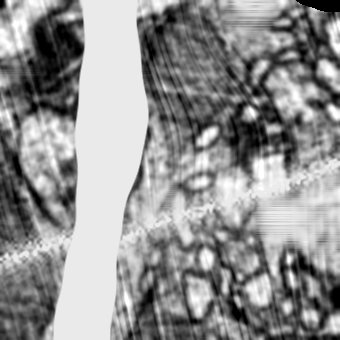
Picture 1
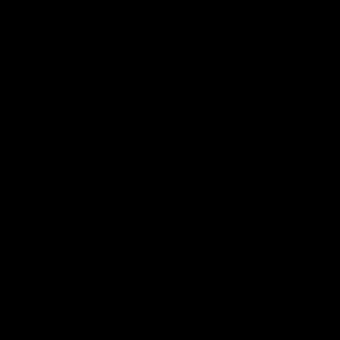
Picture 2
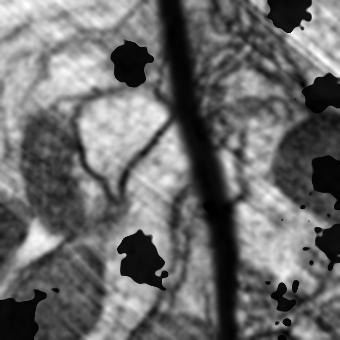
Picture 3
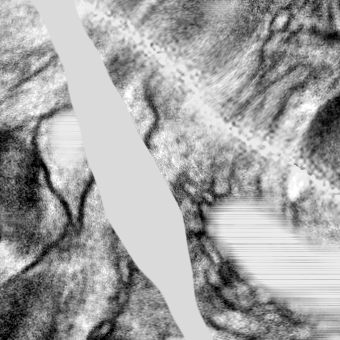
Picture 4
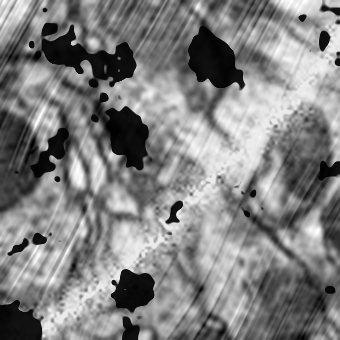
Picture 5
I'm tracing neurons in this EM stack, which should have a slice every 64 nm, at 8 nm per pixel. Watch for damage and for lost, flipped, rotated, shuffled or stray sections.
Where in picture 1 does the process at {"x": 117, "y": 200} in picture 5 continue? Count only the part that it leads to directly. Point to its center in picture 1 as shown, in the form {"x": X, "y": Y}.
{"x": 232, "y": 217}

